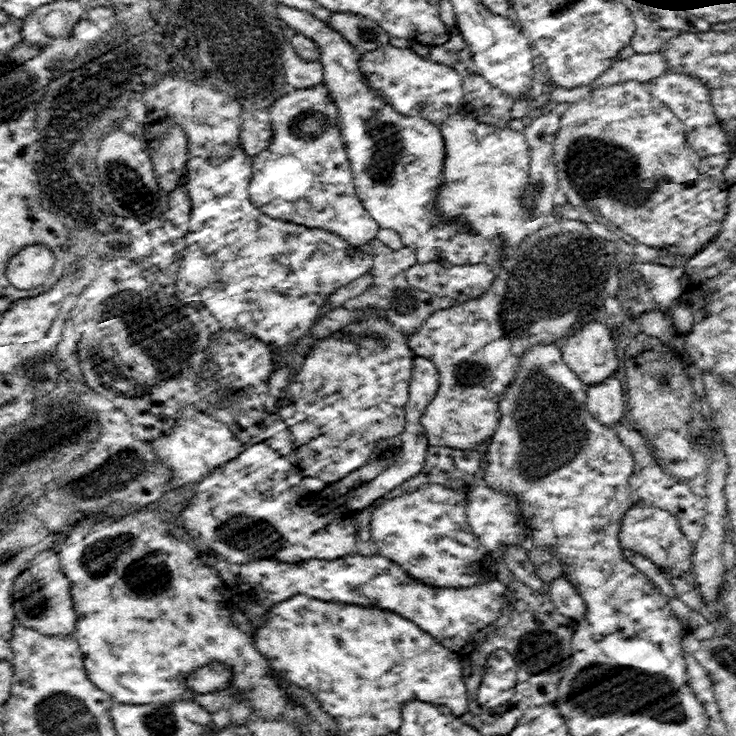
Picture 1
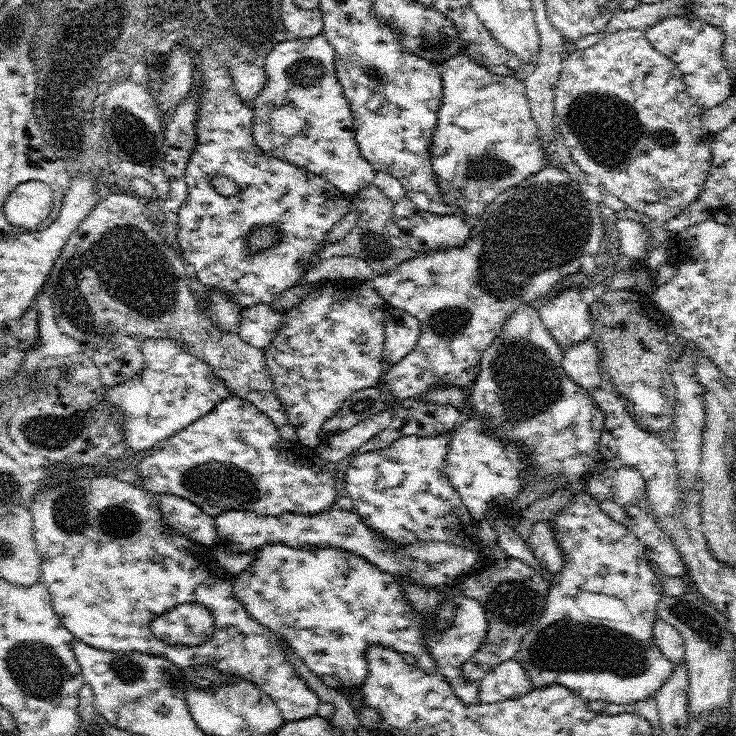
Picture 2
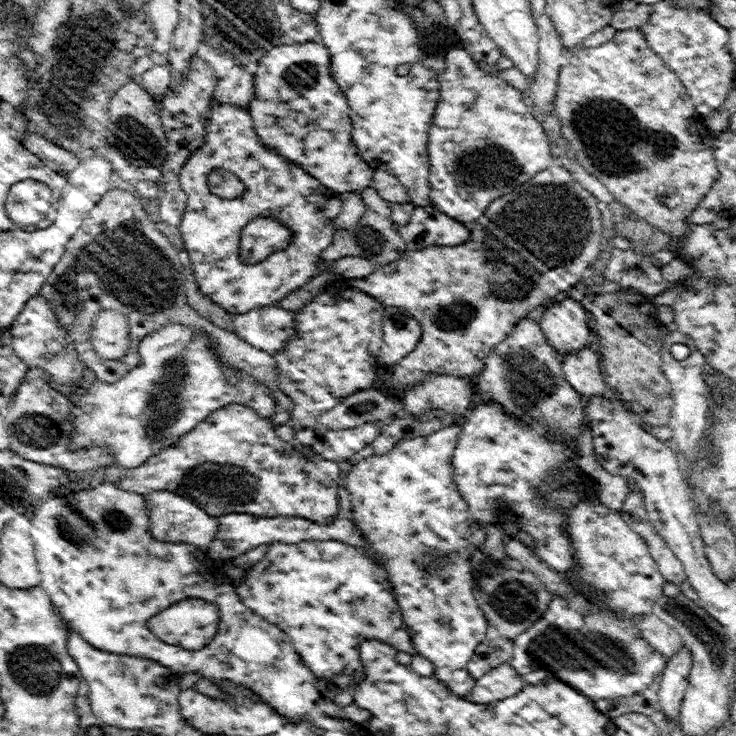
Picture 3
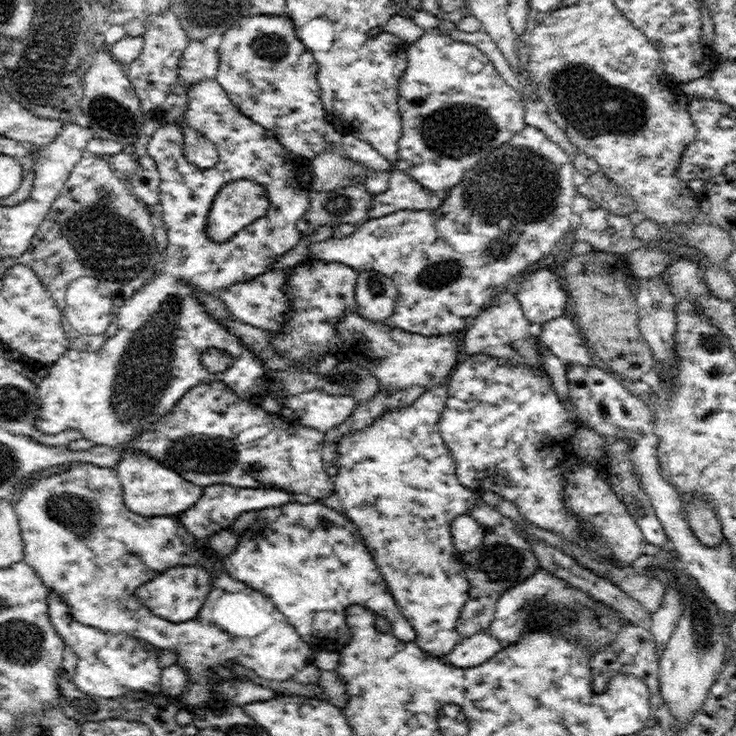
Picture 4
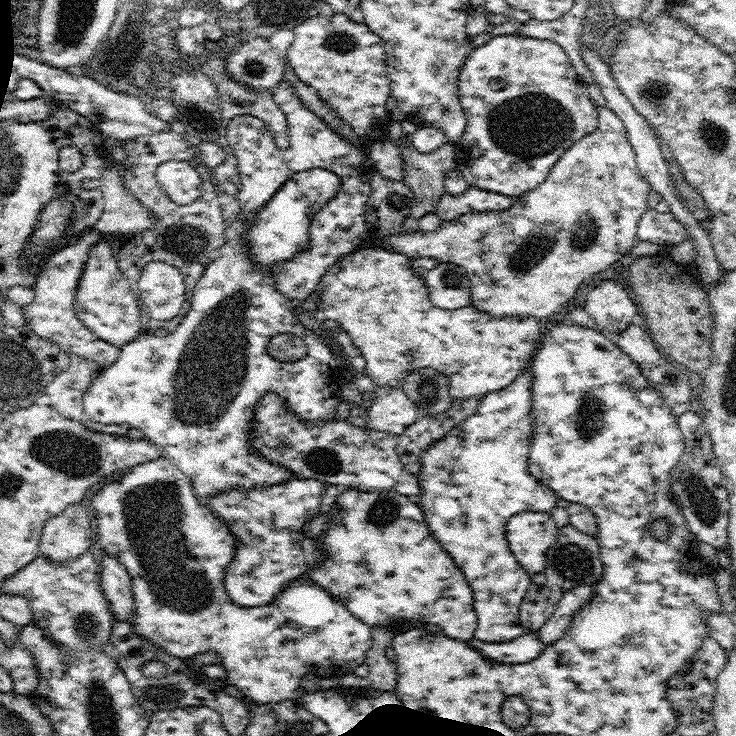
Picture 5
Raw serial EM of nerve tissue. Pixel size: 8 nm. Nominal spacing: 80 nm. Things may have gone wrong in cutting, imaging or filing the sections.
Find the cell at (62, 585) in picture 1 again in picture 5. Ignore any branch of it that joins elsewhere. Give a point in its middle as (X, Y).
(68, 537)

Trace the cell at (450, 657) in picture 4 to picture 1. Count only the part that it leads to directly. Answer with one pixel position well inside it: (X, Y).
(542, 728)

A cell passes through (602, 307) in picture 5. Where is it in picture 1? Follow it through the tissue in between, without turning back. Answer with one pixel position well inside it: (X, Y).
(591, 352)

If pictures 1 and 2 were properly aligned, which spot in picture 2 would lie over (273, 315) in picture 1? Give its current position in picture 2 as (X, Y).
(251, 263)

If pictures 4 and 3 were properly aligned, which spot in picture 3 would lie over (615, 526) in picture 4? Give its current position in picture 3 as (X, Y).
(631, 567)

